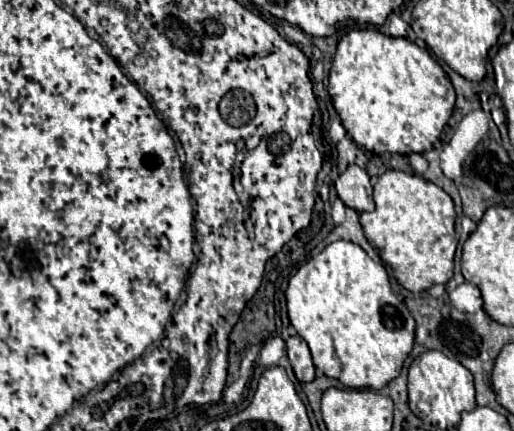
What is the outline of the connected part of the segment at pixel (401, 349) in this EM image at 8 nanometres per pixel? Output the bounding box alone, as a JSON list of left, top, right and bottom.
[286,243,414,389]

